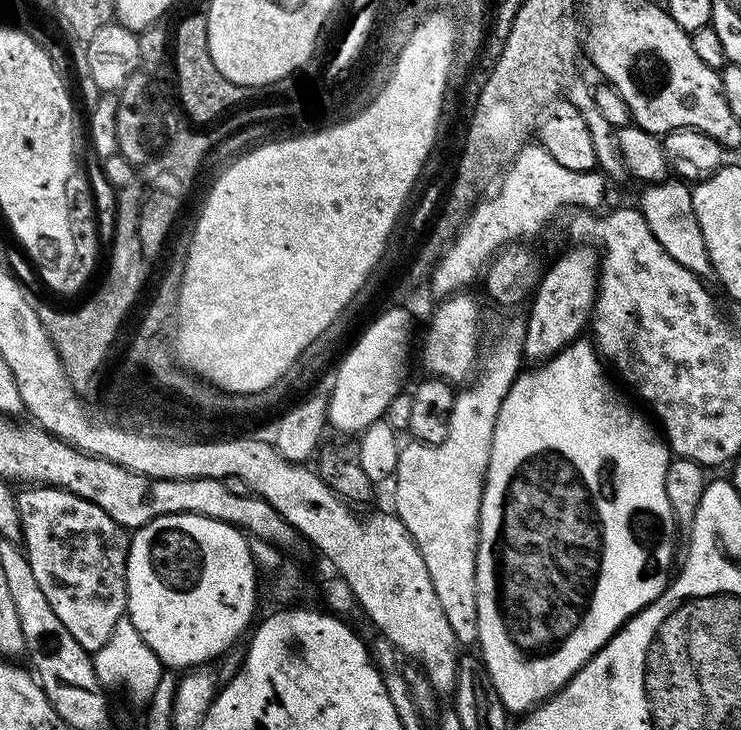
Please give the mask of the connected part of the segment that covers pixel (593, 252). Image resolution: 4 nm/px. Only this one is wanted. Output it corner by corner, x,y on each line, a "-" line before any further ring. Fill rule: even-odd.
583,242
577,243
576,248
568,248
548,269
543,269
538,283
534,288
534,295
531,297
532,309
526,315
524,326
524,355
523,359
528,362
543,362
572,344
581,335
580,332
589,327
592,318
592,308
596,305
596,285
600,271
600,252
593,245

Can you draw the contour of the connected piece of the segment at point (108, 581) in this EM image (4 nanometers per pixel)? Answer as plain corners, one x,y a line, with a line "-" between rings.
28,486
16,492
22,551
28,557
39,589
46,594
50,607
59,621
70,630
79,646
88,653
96,653
106,646
114,633
115,623
128,610
128,546
130,536
125,529
94,502
51,486

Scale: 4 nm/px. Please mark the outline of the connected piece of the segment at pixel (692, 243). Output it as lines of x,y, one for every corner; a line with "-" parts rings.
670,178
658,184
647,185
640,196
640,212
644,215
647,235
658,238
662,250
681,266
686,266
696,276
708,278
713,275
710,254
702,238
702,226
698,226
698,214
694,214
691,187
683,181

